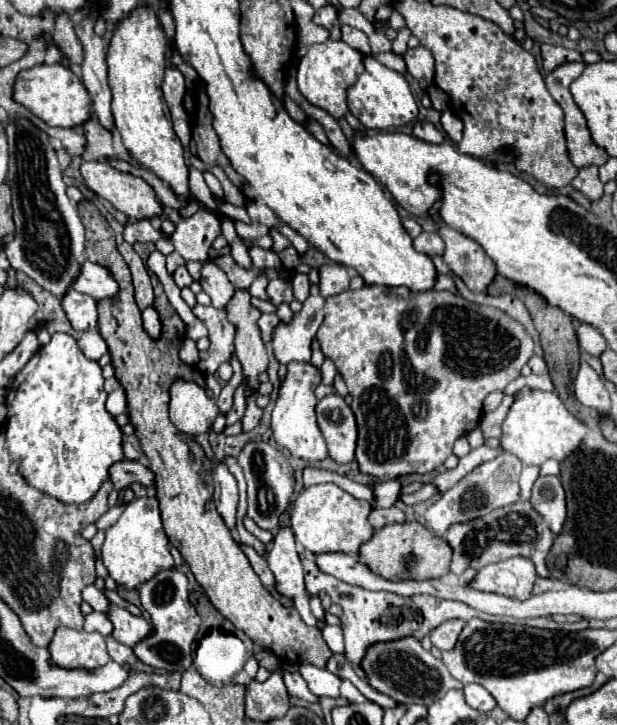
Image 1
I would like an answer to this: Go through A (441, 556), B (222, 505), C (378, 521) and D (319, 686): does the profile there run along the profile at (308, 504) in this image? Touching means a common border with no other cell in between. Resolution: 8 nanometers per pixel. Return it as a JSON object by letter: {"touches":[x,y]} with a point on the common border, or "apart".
{"A":{"touches":[365,542]},"B":"apart","C":{"touches":[369,522]},"D":"apart"}

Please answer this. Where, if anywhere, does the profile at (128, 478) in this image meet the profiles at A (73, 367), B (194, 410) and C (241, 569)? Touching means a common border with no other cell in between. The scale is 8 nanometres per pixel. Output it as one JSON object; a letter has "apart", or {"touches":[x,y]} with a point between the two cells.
{"A":{"touches":[112,465]},"B":"apart","C":{"touches":[151,471]}}

